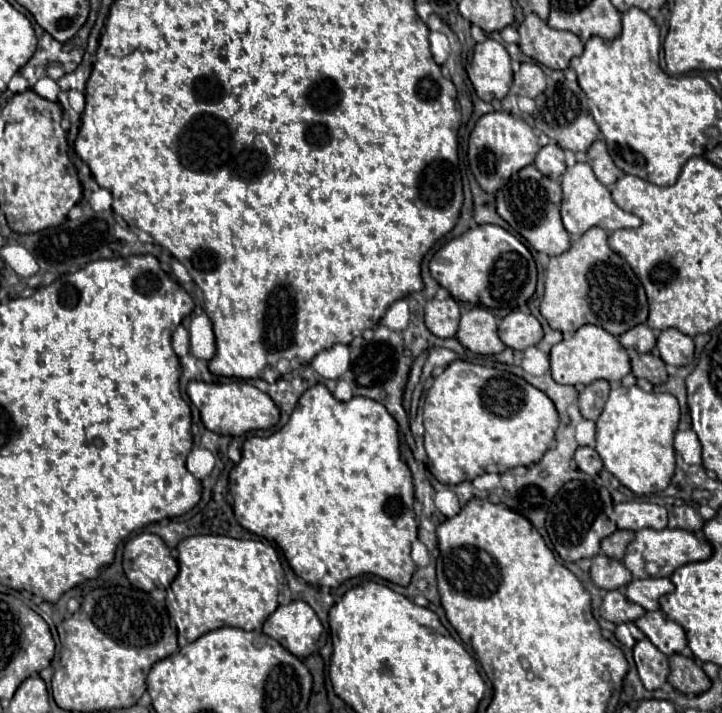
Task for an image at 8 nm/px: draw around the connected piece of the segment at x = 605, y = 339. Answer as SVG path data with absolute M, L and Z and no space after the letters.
M583 325L575 331L571 339L557 343L551 349L551 375L561 385L589 385L597 379L605 381L621 381L629 371L629 355L617 341L617 337L609 335L605 329L597 325Z

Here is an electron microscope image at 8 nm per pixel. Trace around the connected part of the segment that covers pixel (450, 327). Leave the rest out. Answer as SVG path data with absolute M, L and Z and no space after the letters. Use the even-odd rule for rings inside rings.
M429 299L425 305L425 325L437 337L455 337L459 327L459 303L455 299Z

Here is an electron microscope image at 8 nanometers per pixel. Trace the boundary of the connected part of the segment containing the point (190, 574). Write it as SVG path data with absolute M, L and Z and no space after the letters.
M193 535L177 545L179 573L167 591L166 607L179 635L189 642L198 639L207 631L221 627L239 627L243 631L257 631L265 619L277 609L277 595L283 583L283 568L279 553L261 541L243 541L225 535Z

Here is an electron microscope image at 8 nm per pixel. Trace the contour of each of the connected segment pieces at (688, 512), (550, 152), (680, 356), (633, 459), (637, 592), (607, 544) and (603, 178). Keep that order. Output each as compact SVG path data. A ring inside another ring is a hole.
M681 505L681 507L673 507L669 511L669 527L671 529L685 529L691 533L699 533L703 529L703 519L699 515L699 511L691 505Z
M555 143L545 145L545 147L537 153L533 165L535 165L545 177L549 177L549 179L553 179L553 181L559 181L559 177L565 173L563 149L557 147Z
M665 329L657 339L657 351L667 365L681 367L691 363L695 345L691 337L679 333L677 329Z
M637 385L611 389L597 419L595 451L601 455L605 469L633 493L659 493L667 489L675 473L673 437L677 423L679 405L671 393L645 393Z
M649 577L649 579L633 579L625 587L625 595L629 601L641 605L645 611L657 611L659 609L659 597L667 595L673 591L671 579L659 579L659 577Z
M615 531L613 535L605 537L601 541L601 549L607 557L611 559L617 559L617 561L623 561L623 555L625 555L625 549L627 545L633 541L633 531Z
M597 139L589 151L587 151L587 163L591 165L595 177L603 183L603 185L611 185L619 179L621 171L617 169L617 165L613 163L613 159L609 157L607 149L605 149L605 141Z

